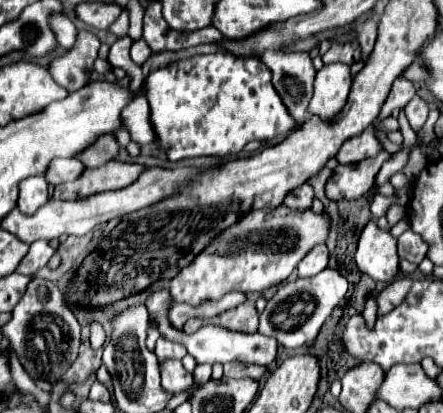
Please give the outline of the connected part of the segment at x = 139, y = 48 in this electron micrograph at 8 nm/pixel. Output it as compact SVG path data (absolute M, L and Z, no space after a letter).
M143 39L133 43L133 61L135 61L135 63L143 65L143 63L149 59L149 55L151 55L151 51L149 51L149 45L147 45Z

